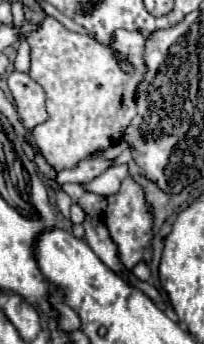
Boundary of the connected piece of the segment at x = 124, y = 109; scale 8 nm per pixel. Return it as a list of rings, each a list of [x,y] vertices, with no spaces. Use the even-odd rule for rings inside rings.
[[[47,16],[37,26],[37,32],[31,32],[27,36],[27,40],[31,46],[31,78],[43,86],[45,96],[47,96],[47,114],[49,114],[49,118],[43,124],[37,124],[31,130],[33,142],[55,170],[75,168],[91,152],[113,146],[113,142],[117,138],[121,138],[123,130],[129,126],[129,122],[137,114],[135,112],[135,94],[137,94],[139,82],[143,80],[143,74],[145,74],[145,62],[143,62],[145,36],[141,32],[117,30],[113,36],[113,42],[109,46],[105,46],[89,34],[69,32],[55,18]],[[115,52],[129,58],[129,64],[133,66],[131,72],[121,70],[121,66],[115,58]]]

